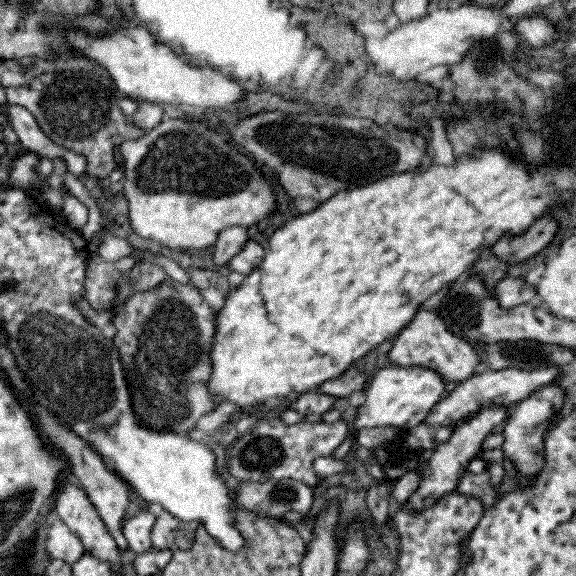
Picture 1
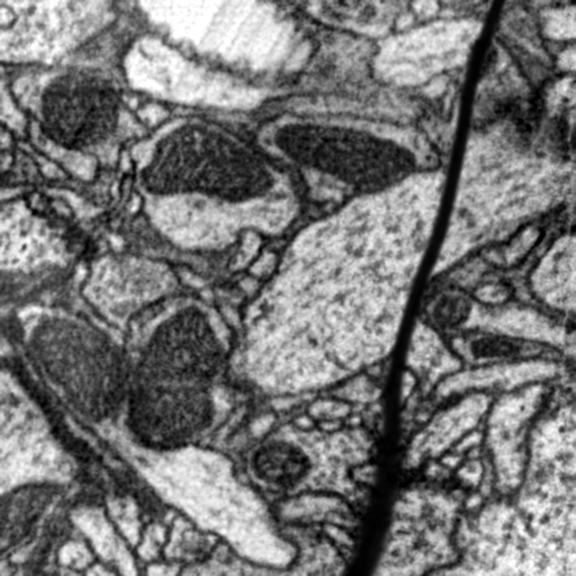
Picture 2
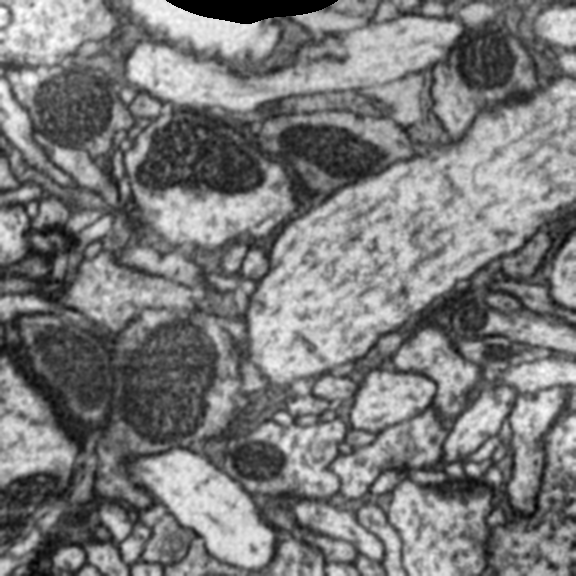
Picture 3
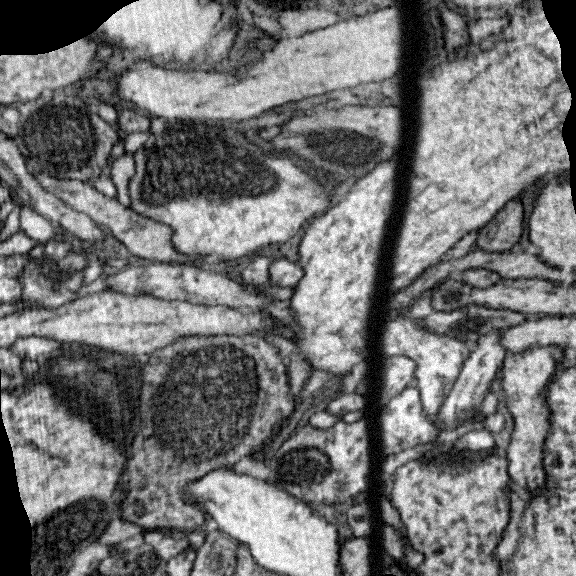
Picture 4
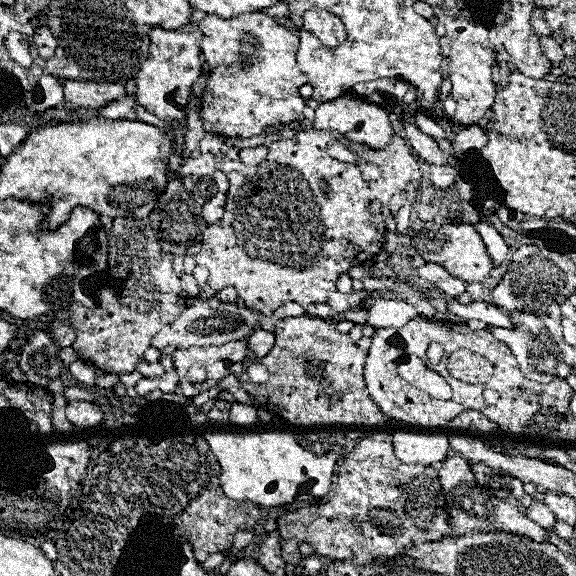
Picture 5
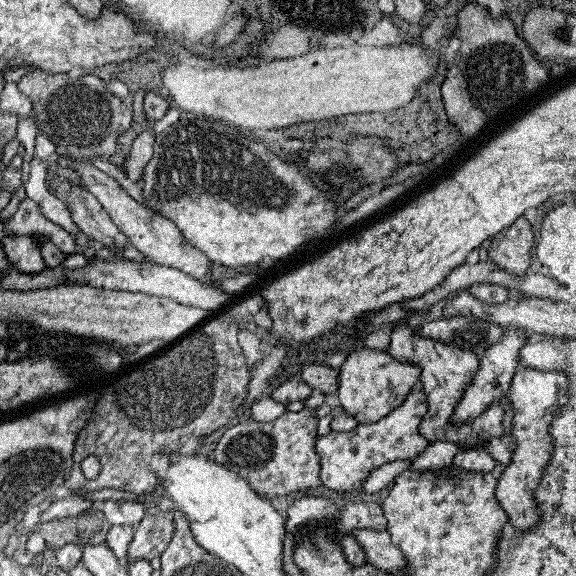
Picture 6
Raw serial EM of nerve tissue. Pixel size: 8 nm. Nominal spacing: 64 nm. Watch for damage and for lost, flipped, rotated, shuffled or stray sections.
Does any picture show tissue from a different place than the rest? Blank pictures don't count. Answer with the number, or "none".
5

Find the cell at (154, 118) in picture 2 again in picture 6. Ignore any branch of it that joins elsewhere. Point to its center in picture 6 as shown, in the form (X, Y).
(155, 107)

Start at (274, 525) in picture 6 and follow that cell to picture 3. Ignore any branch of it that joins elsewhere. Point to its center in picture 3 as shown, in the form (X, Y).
(221, 512)

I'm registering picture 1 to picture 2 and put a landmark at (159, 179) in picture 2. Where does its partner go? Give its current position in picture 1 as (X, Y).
(151, 177)

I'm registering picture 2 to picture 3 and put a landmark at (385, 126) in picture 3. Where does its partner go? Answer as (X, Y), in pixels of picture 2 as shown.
(404, 131)

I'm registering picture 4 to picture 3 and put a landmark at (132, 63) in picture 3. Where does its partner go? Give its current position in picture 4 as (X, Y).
(112, 87)

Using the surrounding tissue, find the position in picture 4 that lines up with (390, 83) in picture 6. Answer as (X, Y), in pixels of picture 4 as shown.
(378, 54)

